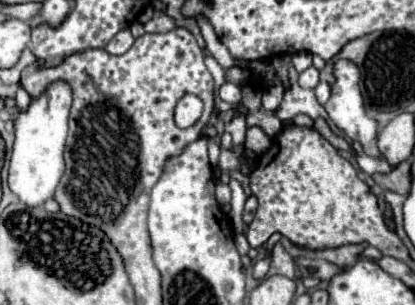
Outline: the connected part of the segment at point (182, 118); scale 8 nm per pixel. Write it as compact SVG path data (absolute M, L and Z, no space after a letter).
M180 99L176 107L176 123L178 127L194 125L202 115L202 101L200 99Z

